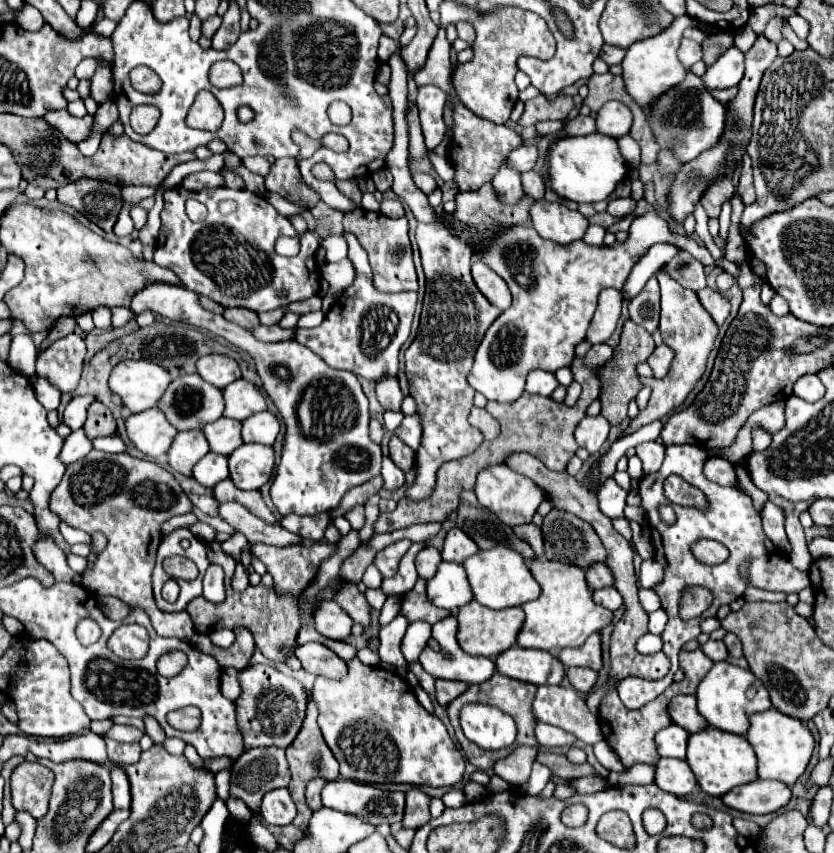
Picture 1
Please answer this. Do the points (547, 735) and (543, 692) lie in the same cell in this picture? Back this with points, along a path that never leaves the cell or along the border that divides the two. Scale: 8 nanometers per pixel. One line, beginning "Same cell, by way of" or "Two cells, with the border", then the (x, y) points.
Two cells, with the border (538, 723), (550, 724), (551, 726), (566, 730), (568, 733), (574, 734), (578, 739)

